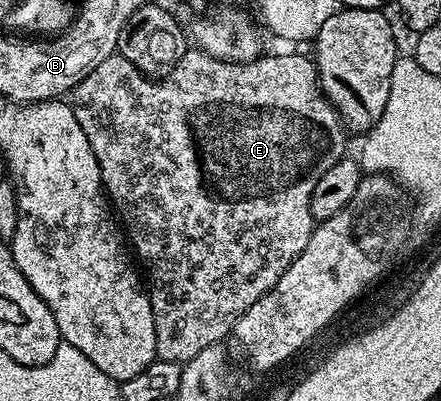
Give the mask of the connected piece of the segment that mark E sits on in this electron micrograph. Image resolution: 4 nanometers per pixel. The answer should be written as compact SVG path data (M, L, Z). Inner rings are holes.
M190 47L168 76L155 79L145 77L139 69L132 67L132 63L128 63L128 59L115 55L104 59L104 63L88 71L88 75L84 75L84 79L80 79L80 83L72 91L72 108L84 135L88 135L92 155L96 155L96 163L102 176L102 188L124 226L125 236L140 265L142 260L141 268L144 270L145 280L146 277L150 280L148 292L156 327L157 360L185 363L200 355L204 347L225 342L225 337L231 336L234 325L244 315L244 311L248 311L252 303L259 301L276 284L280 275L288 271L296 255L300 255L300 251L308 247L308 239L316 224L310 210L312 190L320 175L324 175L324 171L328 171L332 163L347 156L347 130L318 84L318 69L313 60L309 56L301 57L298 53L282 53L279 57L266 56L259 55L255 61L221 61L208 55L203 49Z

